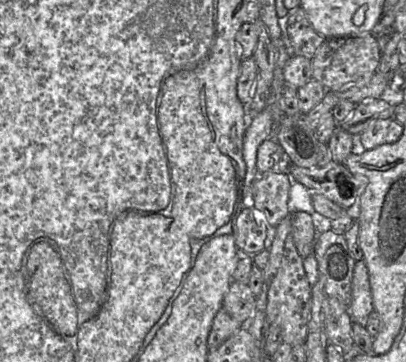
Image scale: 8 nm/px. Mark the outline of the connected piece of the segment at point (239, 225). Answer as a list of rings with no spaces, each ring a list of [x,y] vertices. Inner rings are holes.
[[[243,207],[235,221],[237,248],[251,256],[267,248],[269,227],[261,211],[254,207]]]

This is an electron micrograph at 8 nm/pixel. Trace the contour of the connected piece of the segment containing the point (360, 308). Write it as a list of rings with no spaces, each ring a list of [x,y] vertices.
[[[363,259],[355,263],[351,290],[352,297],[349,304],[349,313],[353,323],[358,323],[364,327],[368,321],[369,315],[374,311],[374,306],[372,302],[369,273]]]

